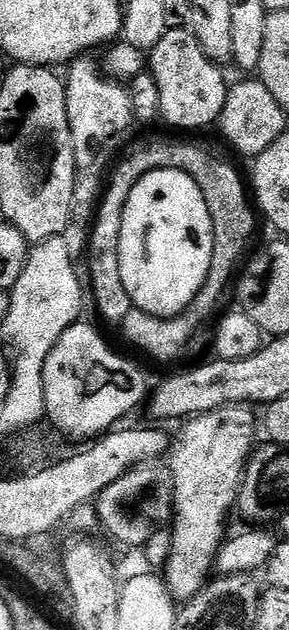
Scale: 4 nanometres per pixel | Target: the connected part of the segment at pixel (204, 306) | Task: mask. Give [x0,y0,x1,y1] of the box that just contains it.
[87,138,259,315]

